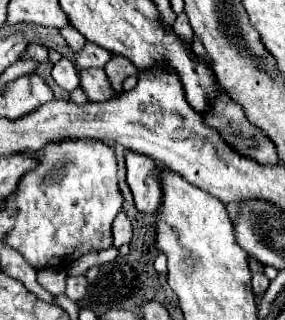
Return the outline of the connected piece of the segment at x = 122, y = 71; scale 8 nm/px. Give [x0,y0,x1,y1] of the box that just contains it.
[106,55,138,91]

